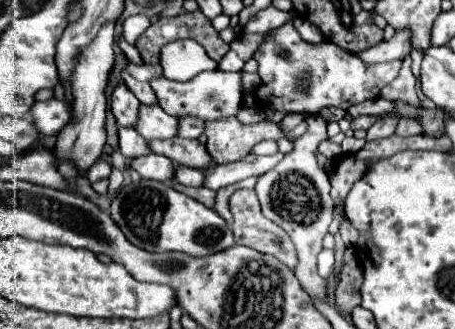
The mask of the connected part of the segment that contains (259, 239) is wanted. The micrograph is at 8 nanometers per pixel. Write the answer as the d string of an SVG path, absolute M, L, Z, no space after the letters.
M237 189L231 197L229 197L229 211L233 213L233 235L235 235L235 243L237 245L245 245L251 247L259 253L269 253L275 255L281 263L285 263L289 269L295 269L297 265L297 253L295 247L289 239L289 235L277 227L273 221L269 221L267 217L261 215L261 205L257 201L257 193L255 189Z

